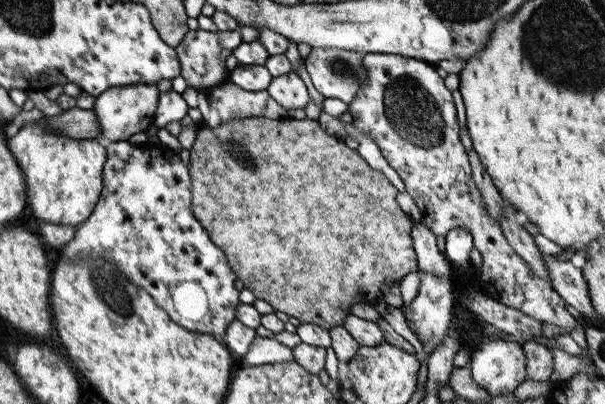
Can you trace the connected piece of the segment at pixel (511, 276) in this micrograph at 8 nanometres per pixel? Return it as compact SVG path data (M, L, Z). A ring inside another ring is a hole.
M363 53L363 67L365 72L367 72L368 78L367 83L362 85L356 93L356 96L349 102L348 114L353 118L353 126L357 128L357 132L361 134L367 134L373 138L373 141L378 145L380 153L386 158L387 163L391 166L393 170L397 173L397 176L401 178L403 184L405 184L405 191L412 196L418 210L423 214L422 222L430 229L432 232L440 236L446 236L449 230L454 230L455 228L465 228L469 230L471 234L474 249L478 251L478 254L482 255L482 267L481 267L481 280L483 282L482 290L486 293L488 297L492 300L496 300L505 304L506 306L515 308L524 314L530 315L532 318L539 320L540 322L549 322L564 328L566 332L570 332L570 329L574 326L580 325L584 329L584 324L579 320L576 320L570 312L566 310L565 300L552 288L551 284L543 278L540 278L531 268L530 265L519 255L516 251L509 245L507 238L503 235L503 230L501 226L495 221L495 218L491 217L489 213L489 208L484 204L483 198L481 197L480 191L475 185L475 180L473 177L473 172L469 163L469 156L464 148L464 144L460 142L460 129L458 126L458 117L456 116L456 106L454 105L454 100L452 99L451 90L444 84L444 79L436 73L436 65L430 62L426 62L420 59L408 58L407 56L397 55L397 54L384 54L384 53Z

